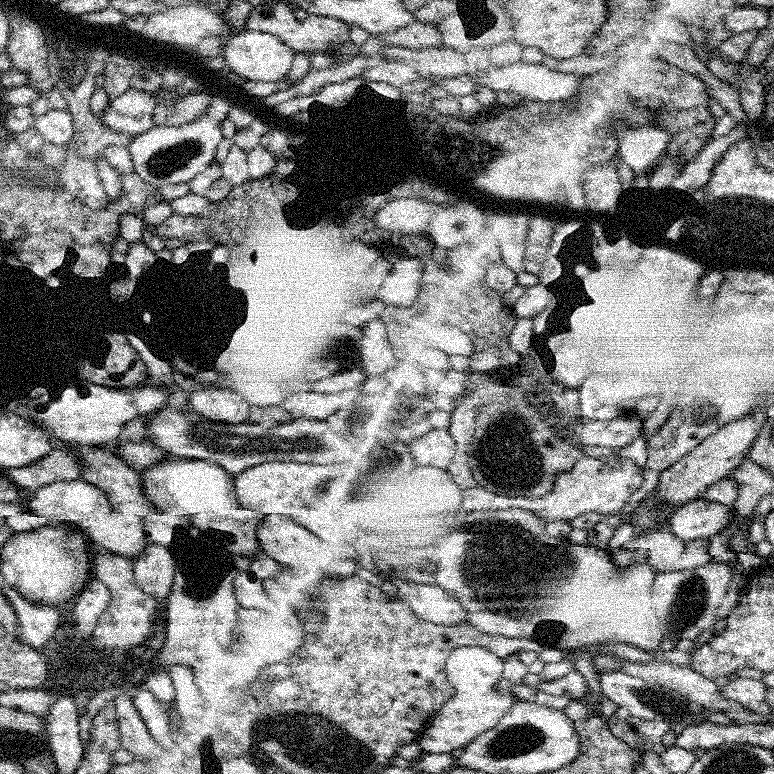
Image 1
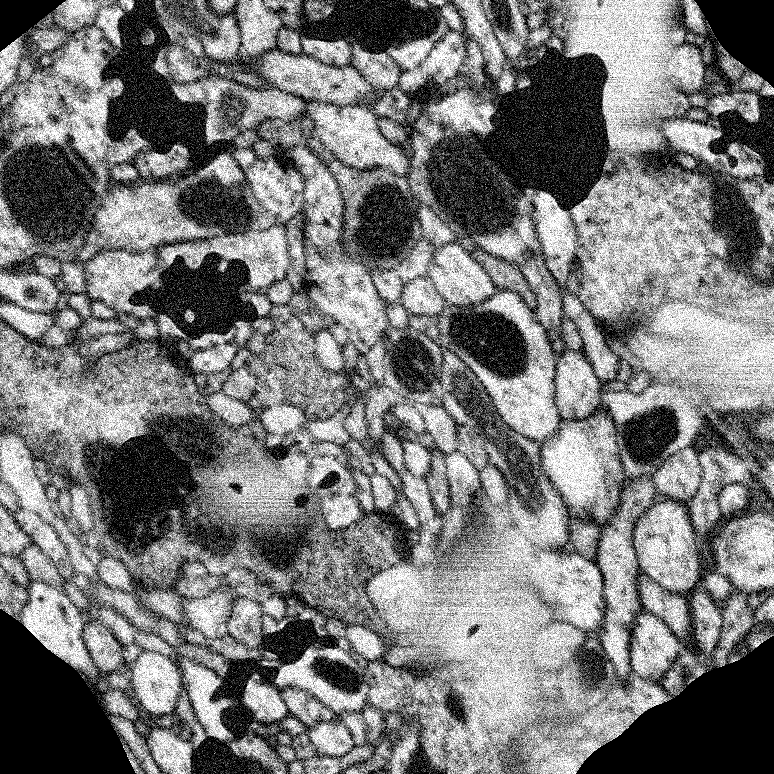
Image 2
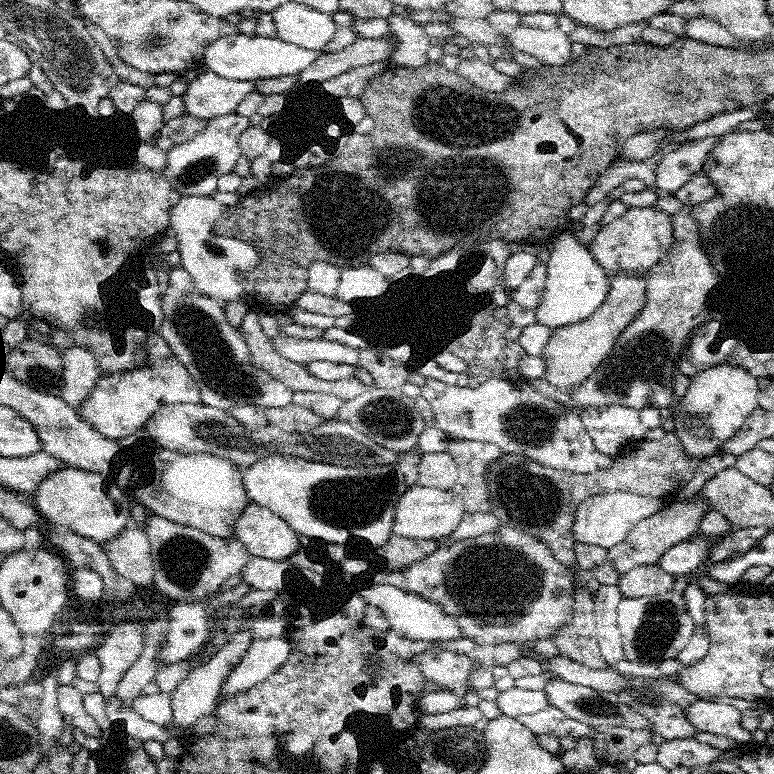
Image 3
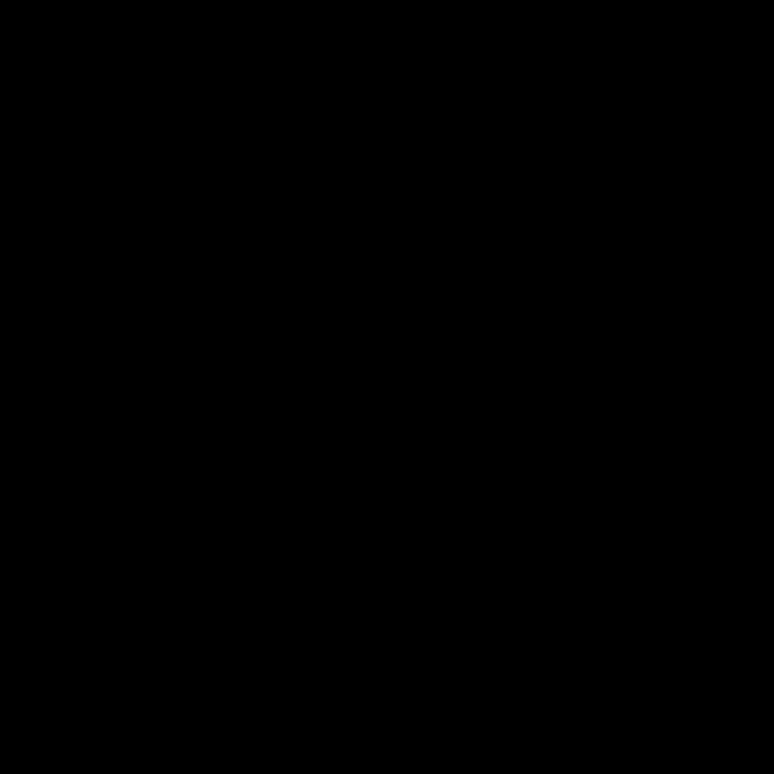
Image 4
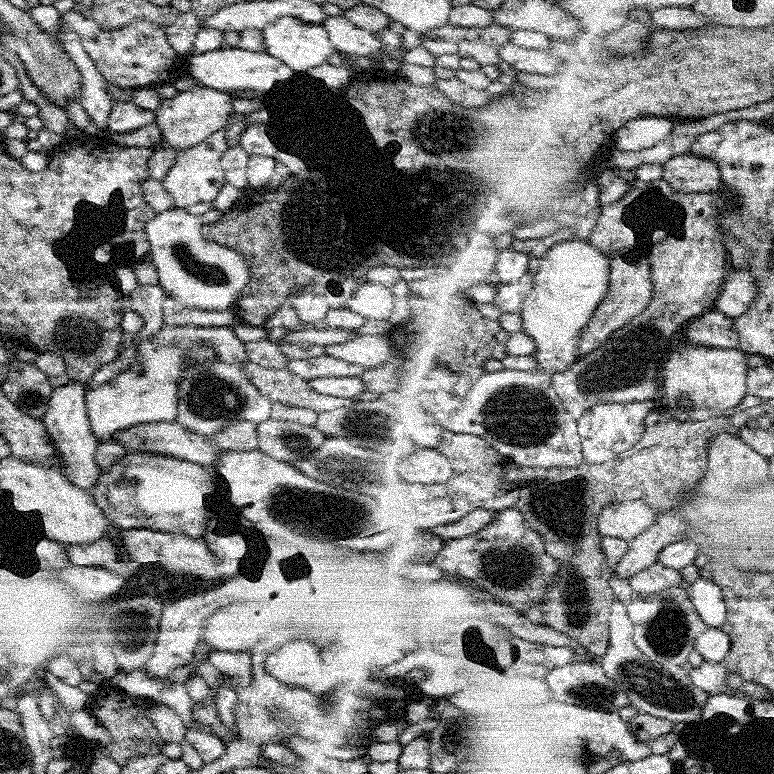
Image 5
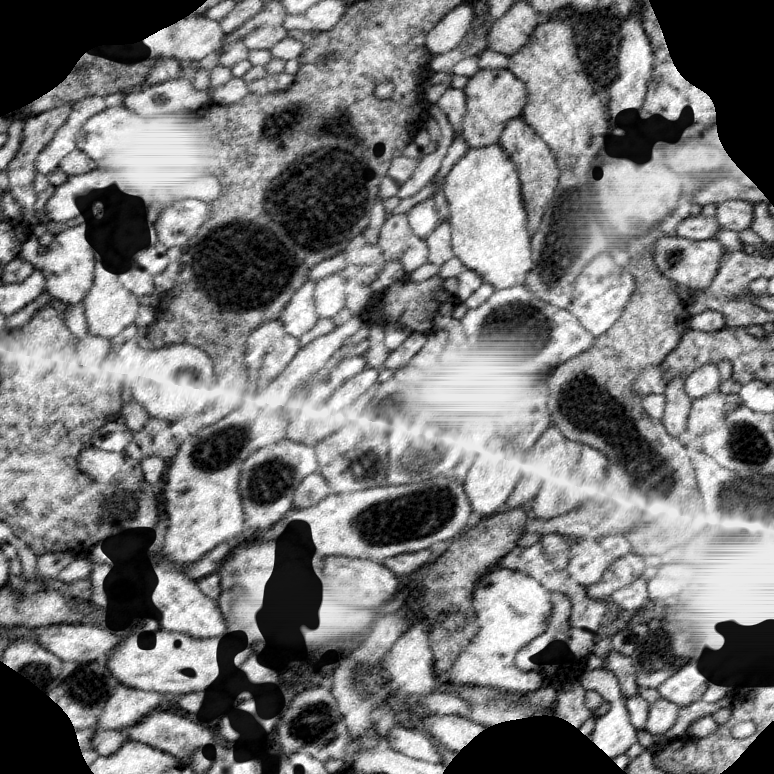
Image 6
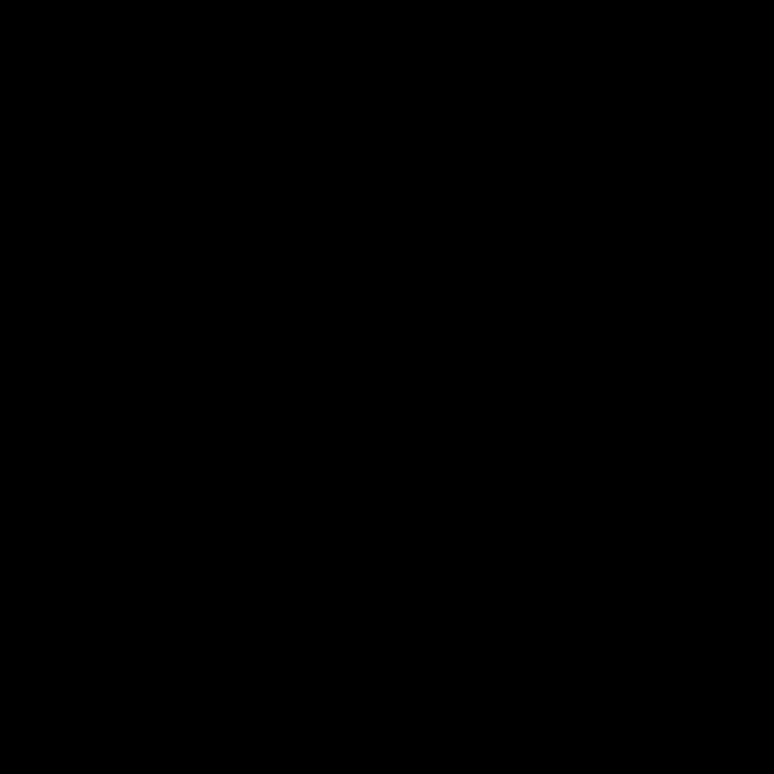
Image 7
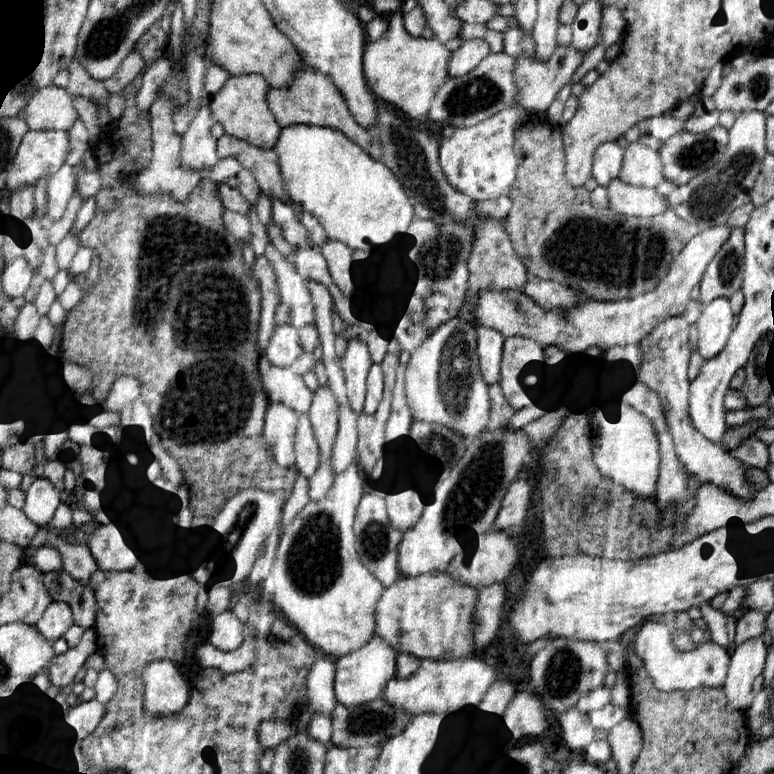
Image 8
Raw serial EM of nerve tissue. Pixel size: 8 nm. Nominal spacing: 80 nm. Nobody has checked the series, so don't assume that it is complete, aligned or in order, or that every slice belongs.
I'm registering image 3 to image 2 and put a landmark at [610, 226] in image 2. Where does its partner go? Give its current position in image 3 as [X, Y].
[376, 662]

